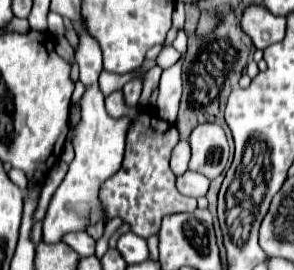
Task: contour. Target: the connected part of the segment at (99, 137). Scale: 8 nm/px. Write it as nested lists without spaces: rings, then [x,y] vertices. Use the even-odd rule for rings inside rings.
[[[87,29],[79,35],[79,49],[75,51],[75,59],[79,65],[79,79],[85,83],[87,91],[81,97],[81,123],[75,127],[75,159],[69,165],[69,171],[63,179],[63,183],[57,187],[49,209],[43,219],[43,237],[45,243],[59,243],[63,241],[63,235],[71,231],[85,231],[89,225],[99,223],[105,217],[105,209],[99,201],[99,189],[105,179],[113,177],[121,169],[123,151],[125,151],[125,133],[129,129],[129,117],[113,119],[107,115],[103,105],[103,93],[99,91],[97,77],[103,71],[101,61],[101,47],[97,41],[87,33]]]

